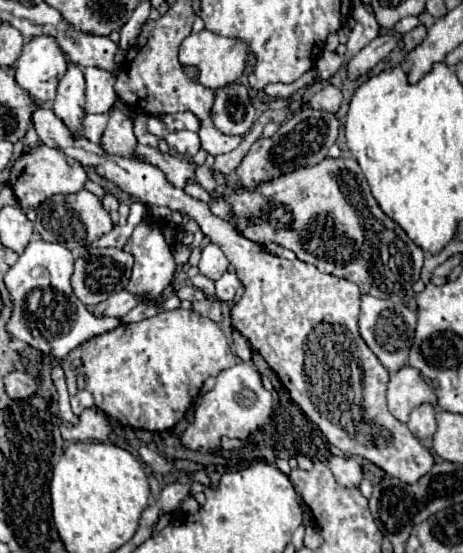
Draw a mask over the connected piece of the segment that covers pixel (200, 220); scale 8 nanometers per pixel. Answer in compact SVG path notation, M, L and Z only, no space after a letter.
M40 105L32 115L34 129L48 147L60 149L102 179L146 205L166 205L196 219L202 233L218 243L244 285L242 299L232 307L232 325L264 357L270 369L290 391L294 403L318 425L328 443L350 455L360 455L402 483L416 483L434 465L432 453L386 409L388 371L368 349L358 333L360 289L340 277L324 275L304 261L286 261L266 253L260 245L242 237L228 221L210 213L208 203L172 187L166 177L140 159L106 155L98 143L74 139L66 125Z

